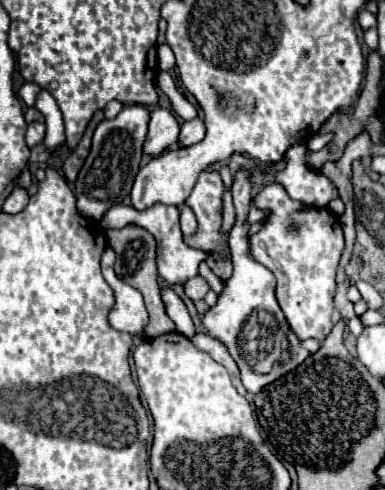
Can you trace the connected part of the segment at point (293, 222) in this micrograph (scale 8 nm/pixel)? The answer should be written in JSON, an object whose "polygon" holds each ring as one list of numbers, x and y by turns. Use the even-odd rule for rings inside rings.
{"polygon":[[267,182,253,198,253,204,257,208,271,210,271,214,267,216,261,232,249,238,251,254,275,274,277,300,291,330,301,340,325,340,333,328,333,296,337,292,335,274,343,252,343,230,339,218,331,216,325,208,311,206,309,212,303,212,303,204,293,202,275,182]]}

